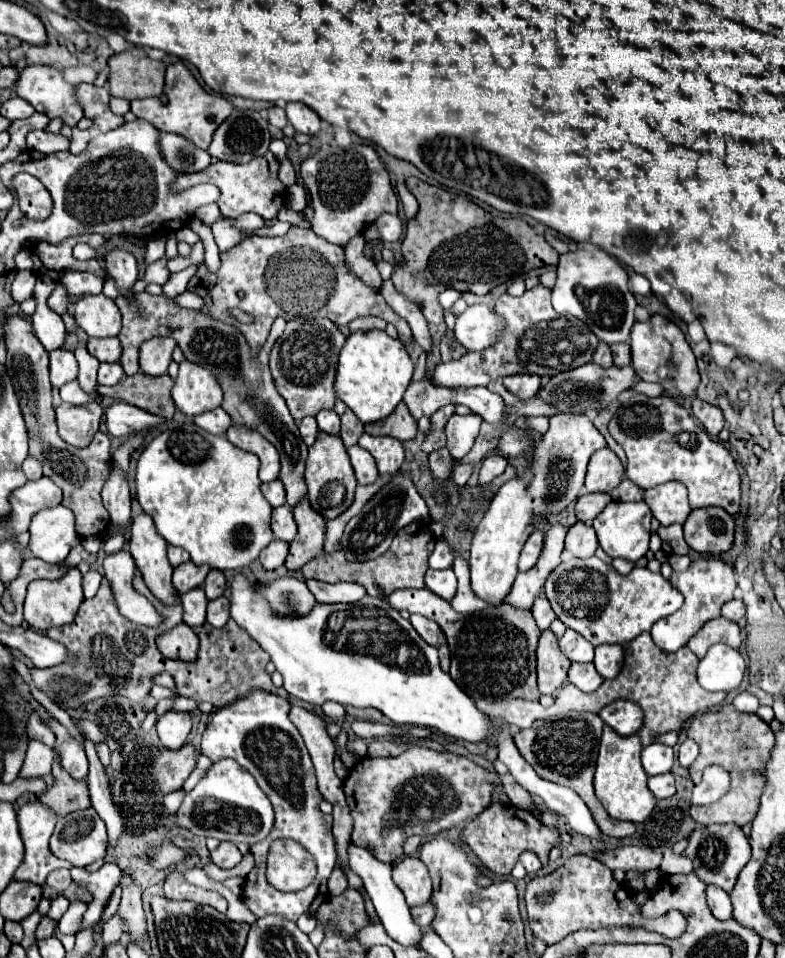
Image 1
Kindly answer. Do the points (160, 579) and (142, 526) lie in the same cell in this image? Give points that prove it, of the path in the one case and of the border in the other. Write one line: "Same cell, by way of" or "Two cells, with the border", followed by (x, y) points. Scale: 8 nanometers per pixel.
Same cell, by way of (151, 566), (141, 543)

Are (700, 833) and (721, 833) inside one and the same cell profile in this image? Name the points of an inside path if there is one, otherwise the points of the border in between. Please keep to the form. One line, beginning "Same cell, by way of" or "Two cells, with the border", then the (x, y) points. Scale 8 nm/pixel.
Same cell, by way of (711, 834)

